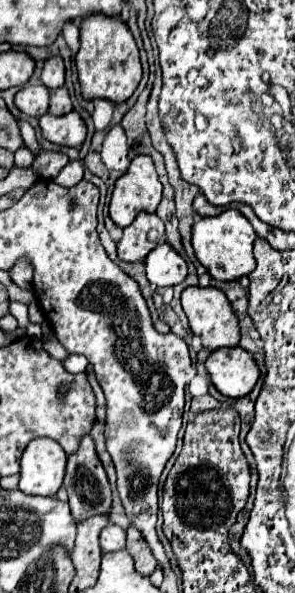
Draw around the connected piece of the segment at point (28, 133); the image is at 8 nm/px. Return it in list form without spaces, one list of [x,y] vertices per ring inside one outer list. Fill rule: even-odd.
[[[18,121],[20,123],[20,131],[22,131],[22,137],[24,137],[24,143],[26,147],[32,151],[34,157],[38,157],[40,153],[40,147],[38,147],[38,141],[36,141],[36,135],[34,135],[34,129],[26,123],[26,121]]]

